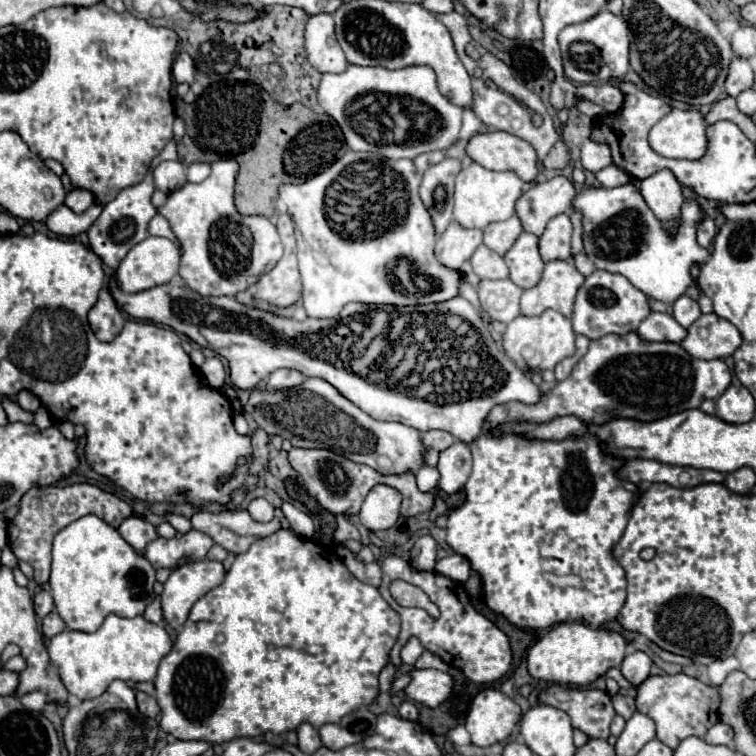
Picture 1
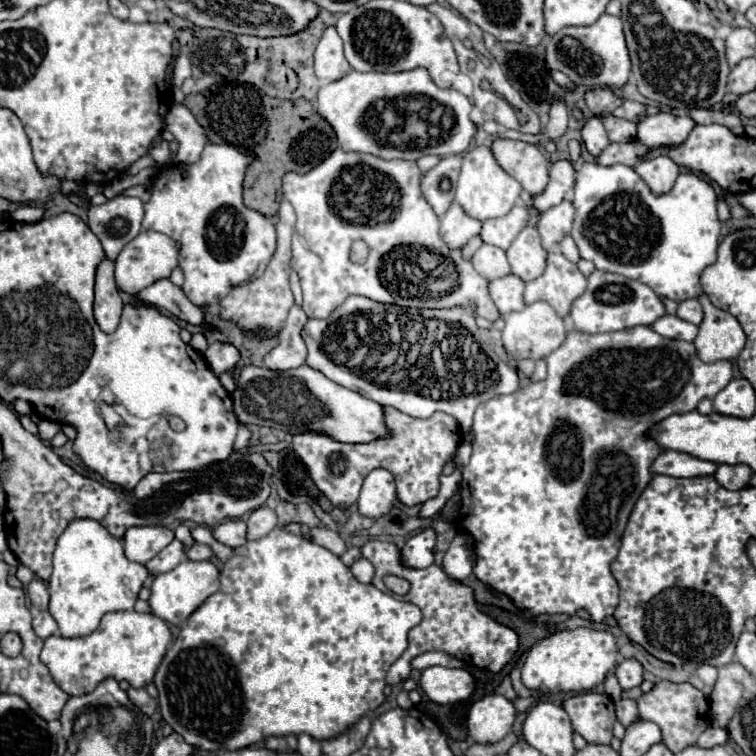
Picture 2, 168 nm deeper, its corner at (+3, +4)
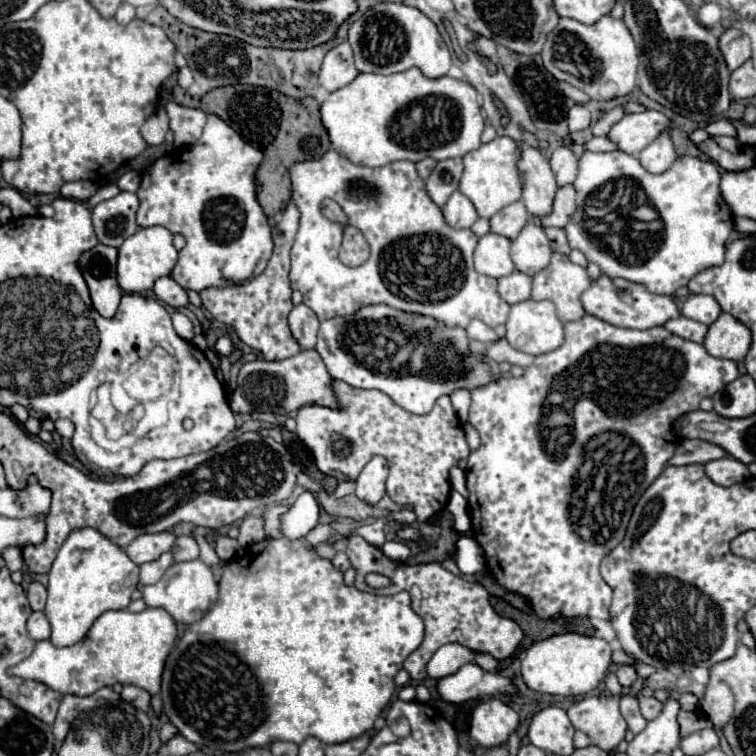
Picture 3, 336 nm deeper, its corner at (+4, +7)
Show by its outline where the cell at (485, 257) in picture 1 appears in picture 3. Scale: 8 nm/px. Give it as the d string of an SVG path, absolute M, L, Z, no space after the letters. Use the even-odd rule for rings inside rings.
M493 232L481 236L475 248L475 270L491 278L509 276L515 270L515 264L509 256L509 246L511 240L505 236Z

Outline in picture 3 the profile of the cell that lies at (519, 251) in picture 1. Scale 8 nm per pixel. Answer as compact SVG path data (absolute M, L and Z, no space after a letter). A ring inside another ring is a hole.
M529 222L511 242L511 258L515 268L529 276L541 272L549 264L551 254L553 250L545 232L533 222Z

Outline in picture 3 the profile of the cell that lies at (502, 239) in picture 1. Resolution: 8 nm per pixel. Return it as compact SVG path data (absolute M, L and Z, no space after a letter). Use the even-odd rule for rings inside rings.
M521 200L501 208L493 218L491 218L491 232L507 236L513 240L529 222L529 212Z

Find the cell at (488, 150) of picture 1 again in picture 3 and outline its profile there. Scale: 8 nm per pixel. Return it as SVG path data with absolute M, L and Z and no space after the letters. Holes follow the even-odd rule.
M531 146L523 148L523 156L517 164L523 182L523 204L531 216L547 216L553 208L557 182L551 172L549 160Z

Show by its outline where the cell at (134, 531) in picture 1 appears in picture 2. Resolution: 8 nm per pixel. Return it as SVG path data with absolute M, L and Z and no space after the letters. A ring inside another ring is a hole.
M144 525L144 527L128 527L122 537L122 543L124 543L124 553L130 561L146 563L156 553L160 553L172 539L174 539L172 529Z

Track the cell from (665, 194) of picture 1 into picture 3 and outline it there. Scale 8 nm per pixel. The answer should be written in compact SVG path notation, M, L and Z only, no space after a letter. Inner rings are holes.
M667 132L659 134L641 154L639 154L639 162L643 164L643 168L647 168L649 172L653 174L659 174L659 172L665 172L673 160L675 160L675 148L673 148L673 142L669 138Z

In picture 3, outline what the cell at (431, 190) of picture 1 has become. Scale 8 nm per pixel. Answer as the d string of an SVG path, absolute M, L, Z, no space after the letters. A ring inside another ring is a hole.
M451 158L451 160L437 162L431 176L425 180L427 192L439 208L443 208L447 198L457 190L461 174L463 174L463 160L461 158Z

